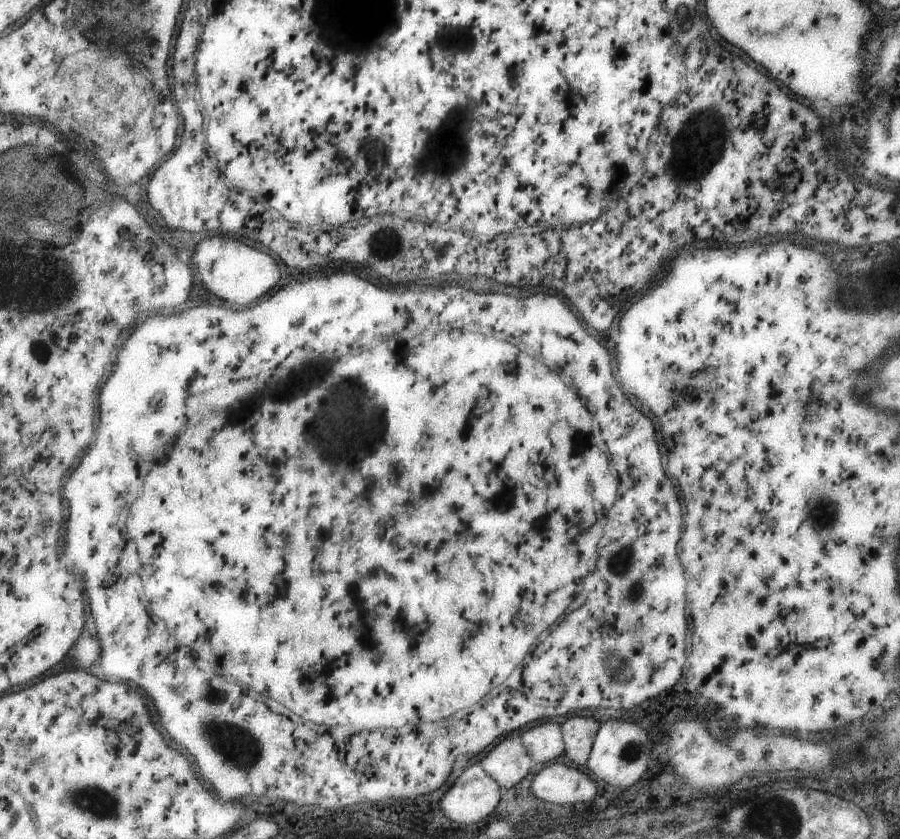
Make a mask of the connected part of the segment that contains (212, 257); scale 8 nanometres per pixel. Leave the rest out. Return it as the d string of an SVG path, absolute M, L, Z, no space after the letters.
M216 236L202 242L198 246L194 260L200 266L202 280L208 284L208 288L214 294L218 294L224 300L238 302L242 306L244 304L250 306L258 302L262 294L266 296L272 290L276 290L278 280L282 280L282 268L278 266L278 260L272 254L262 252L260 248L254 248L254 246L248 246L242 240L234 240L226 236Z

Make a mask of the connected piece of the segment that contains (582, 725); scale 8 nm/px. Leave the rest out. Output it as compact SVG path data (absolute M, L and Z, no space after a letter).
M576 716L564 724L567 756L578 766L586 766L596 740L600 722L594 718Z

